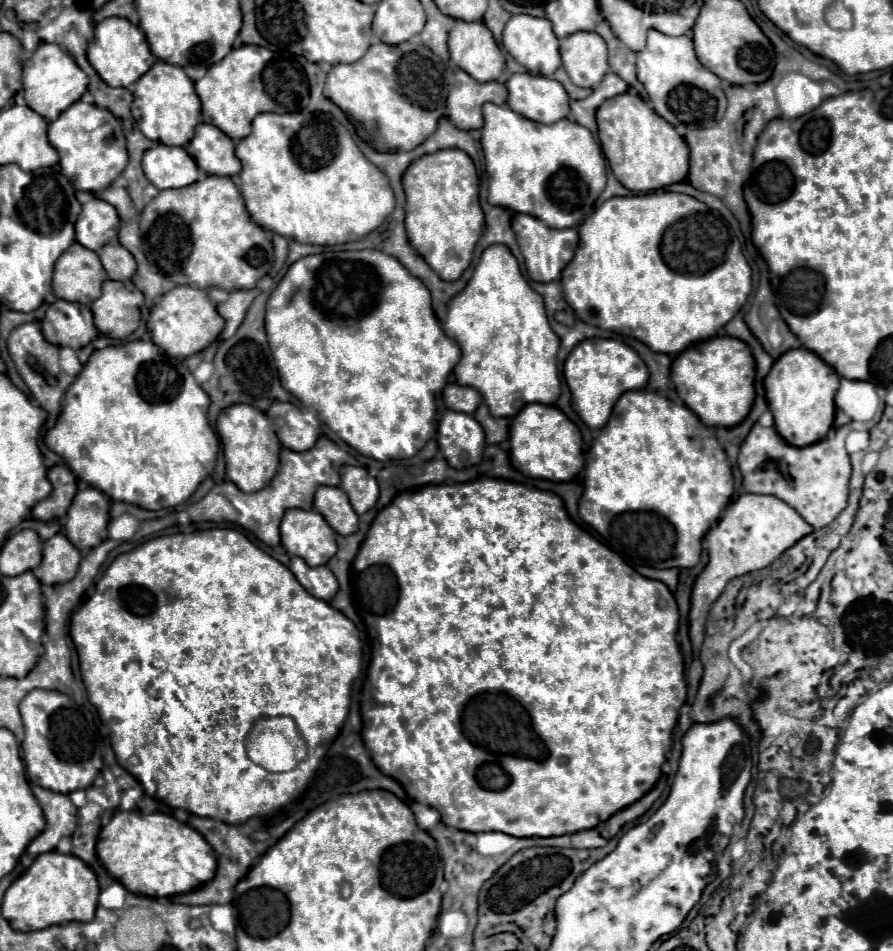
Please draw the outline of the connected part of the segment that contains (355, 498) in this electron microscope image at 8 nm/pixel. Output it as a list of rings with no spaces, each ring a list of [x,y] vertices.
[[[343,466],[341,468],[341,488],[347,492],[351,506],[357,514],[371,510],[379,498],[379,486],[373,476],[361,466]]]

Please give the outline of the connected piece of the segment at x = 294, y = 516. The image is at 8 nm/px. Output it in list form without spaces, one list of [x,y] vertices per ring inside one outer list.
[[[287,510],[281,520],[281,544],[289,556],[299,556],[309,566],[327,564],[337,552],[333,528],[315,510]]]

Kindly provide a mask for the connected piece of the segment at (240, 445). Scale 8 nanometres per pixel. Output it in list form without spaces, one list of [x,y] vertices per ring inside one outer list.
[[[235,404],[231,408],[225,408],[217,418],[217,432],[227,462],[227,478],[235,482],[243,492],[257,492],[265,488],[277,472],[281,452],[281,444],[265,412],[249,404]]]

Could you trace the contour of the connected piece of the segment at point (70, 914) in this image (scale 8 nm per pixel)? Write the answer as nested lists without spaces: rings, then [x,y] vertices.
[[[53,850],[37,856],[33,866],[7,888],[1,914],[15,930],[43,930],[47,926],[71,920],[93,920],[97,898],[99,882],[95,872],[77,856]]]

